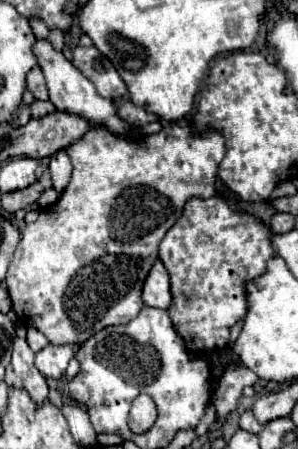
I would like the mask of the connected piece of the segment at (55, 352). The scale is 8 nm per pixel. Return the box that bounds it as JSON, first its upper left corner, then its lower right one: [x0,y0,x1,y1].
[36,345,74,379]

